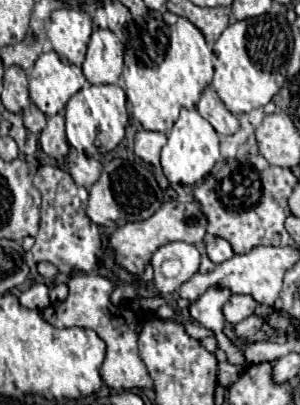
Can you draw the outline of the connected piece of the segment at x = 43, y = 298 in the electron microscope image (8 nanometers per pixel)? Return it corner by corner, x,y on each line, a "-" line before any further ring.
35,283
20,294
19,302
30,310
42,310
42,308
50,306
49,294
50,288
46,284

